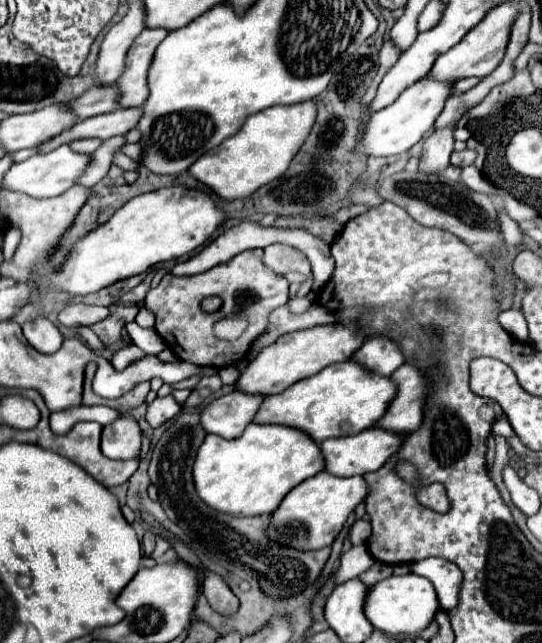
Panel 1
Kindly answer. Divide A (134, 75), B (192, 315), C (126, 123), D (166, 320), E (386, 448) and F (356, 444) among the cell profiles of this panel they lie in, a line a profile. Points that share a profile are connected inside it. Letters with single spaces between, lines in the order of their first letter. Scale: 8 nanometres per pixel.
A
B D
C
E F

